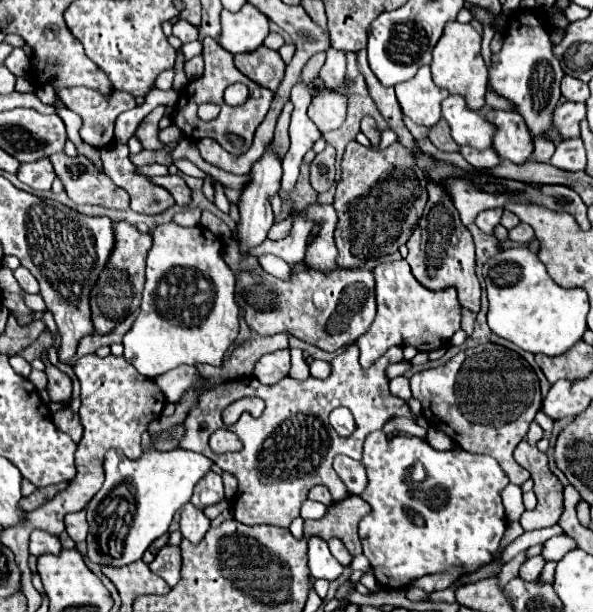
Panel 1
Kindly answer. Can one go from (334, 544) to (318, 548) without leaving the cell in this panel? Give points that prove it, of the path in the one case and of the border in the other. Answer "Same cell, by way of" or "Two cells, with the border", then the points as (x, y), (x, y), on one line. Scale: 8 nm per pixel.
Two cells, with the border (328, 542), (328, 547), (330, 548), (332, 555), (343, 566)

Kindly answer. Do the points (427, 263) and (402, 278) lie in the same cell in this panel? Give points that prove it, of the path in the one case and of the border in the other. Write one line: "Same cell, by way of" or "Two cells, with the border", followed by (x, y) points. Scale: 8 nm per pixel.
Two cells, with the border (405, 259), (411, 267), (412, 275), (424, 287), (434, 291), (456, 287), (458, 301), (463, 308)

